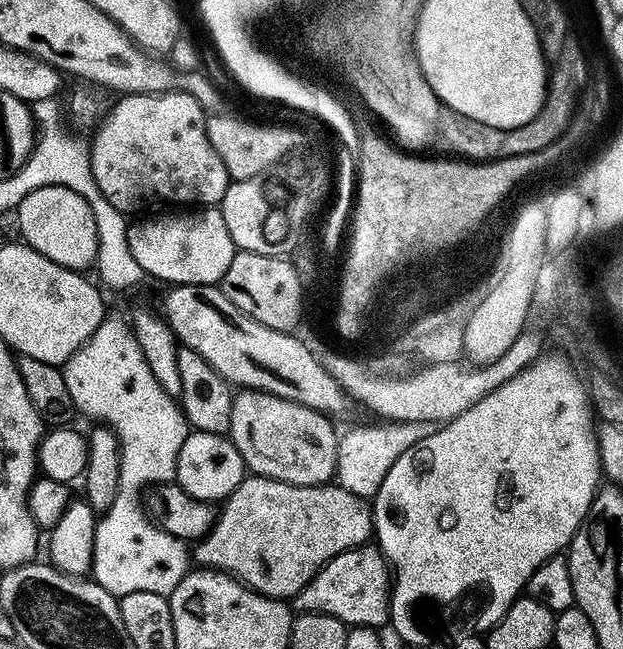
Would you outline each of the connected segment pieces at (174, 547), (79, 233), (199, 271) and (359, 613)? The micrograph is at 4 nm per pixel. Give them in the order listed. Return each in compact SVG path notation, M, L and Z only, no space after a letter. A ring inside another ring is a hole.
M101 321L62 371L73 409L112 428L120 443L120 489L108 511L96 521L91 579L117 598L139 592L169 597L190 570L190 548L153 523L141 496L149 486L175 481L178 450L190 431L188 420L179 403L150 374L136 336L125 321Z
M42 186L21 199L14 209L15 216L24 235L21 236L23 243L50 258L50 262L58 262L58 266L73 270L88 270L95 265L98 237L95 234L94 215L82 194L66 186Z
M204 206L199 210L184 210L181 216L156 216L153 220L144 220L141 224L133 223L128 229L130 254L149 277L157 276L165 280L168 286L183 284L219 285L223 280L230 262L237 254L237 246L226 230L219 207Z
M375 546L348 549L316 571L313 580L294 597L294 608L297 613L321 612L330 614L349 626L379 630L390 620L390 565Z

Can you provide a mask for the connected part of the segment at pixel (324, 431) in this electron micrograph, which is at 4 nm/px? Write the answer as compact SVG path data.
M242 388L232 398L228 437L242 455L245 467L253 475L290 482L292 485L318 485L329 483L335 475L340 436L332 423L323 412L296 401L260 390Z

